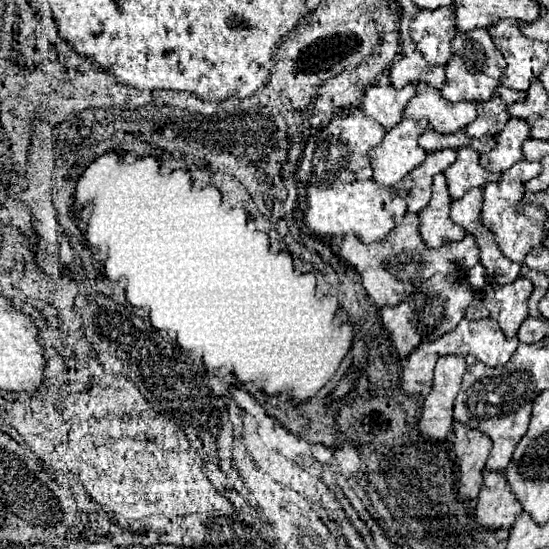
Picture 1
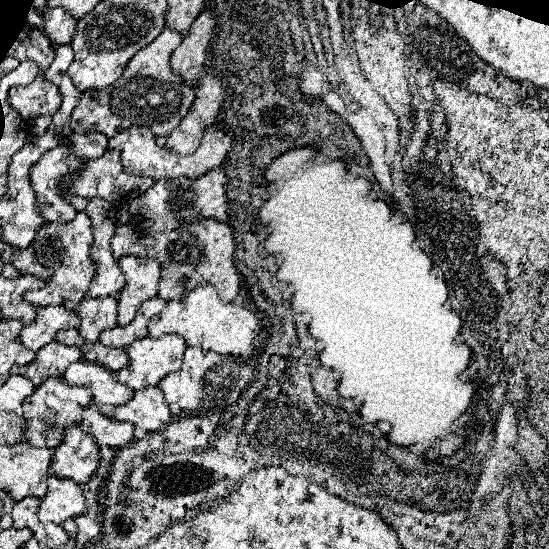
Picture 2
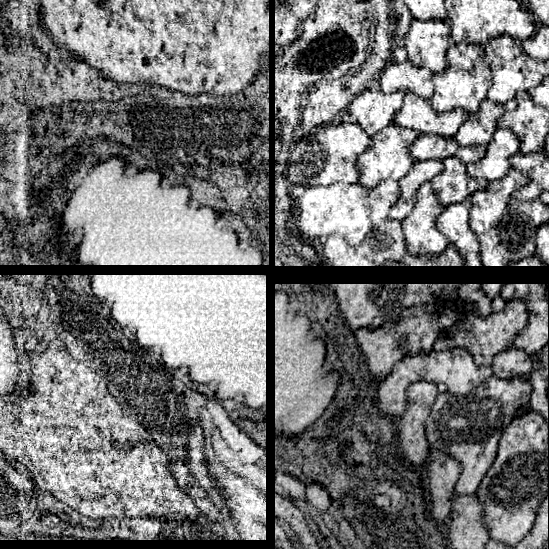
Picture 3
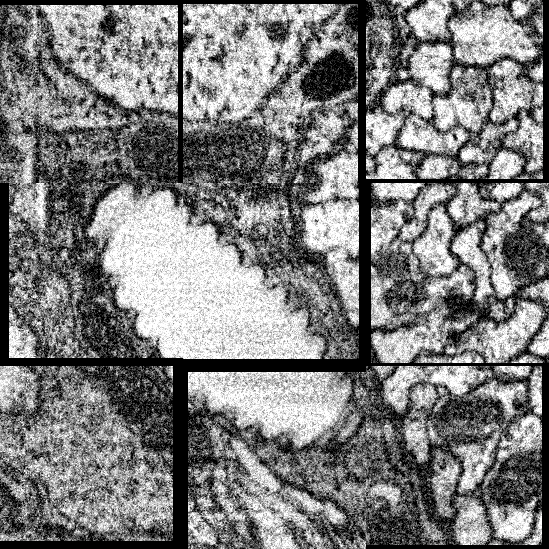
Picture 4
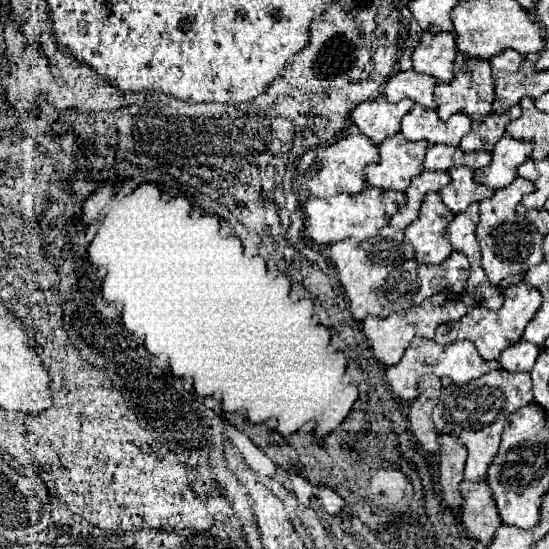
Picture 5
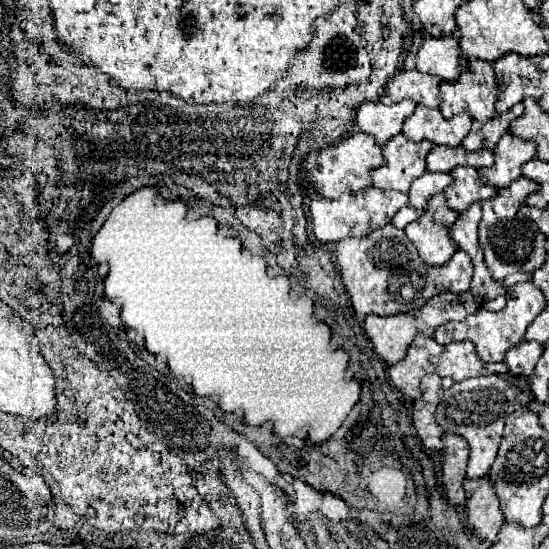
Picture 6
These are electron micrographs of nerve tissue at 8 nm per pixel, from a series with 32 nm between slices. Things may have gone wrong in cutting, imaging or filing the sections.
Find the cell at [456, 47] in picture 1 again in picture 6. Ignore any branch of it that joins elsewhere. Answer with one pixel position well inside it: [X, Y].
[476, 91]

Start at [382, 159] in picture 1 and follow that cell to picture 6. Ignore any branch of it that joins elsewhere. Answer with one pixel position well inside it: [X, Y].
[403, 161]

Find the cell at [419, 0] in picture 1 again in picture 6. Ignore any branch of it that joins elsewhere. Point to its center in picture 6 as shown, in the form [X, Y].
[436, 9]

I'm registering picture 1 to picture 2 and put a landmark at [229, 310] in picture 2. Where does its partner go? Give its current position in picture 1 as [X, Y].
[347, 225]

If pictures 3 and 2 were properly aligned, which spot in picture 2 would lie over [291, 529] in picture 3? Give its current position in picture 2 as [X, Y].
[346, 53]

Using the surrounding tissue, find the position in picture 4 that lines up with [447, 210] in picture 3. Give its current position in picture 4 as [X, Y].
[456, 231]

